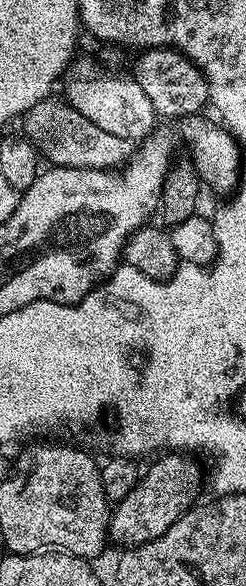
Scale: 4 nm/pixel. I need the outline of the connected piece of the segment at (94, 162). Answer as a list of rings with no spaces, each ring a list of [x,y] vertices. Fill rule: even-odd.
[[[55,96],[42,98],[37,104],[33,104],[33,108],[22,115],[22,122],[22,133],[27,141],[46,161],[48,158],[51,166],[113,170],[122,167],[133,153],[133,144],[129,140],[97,128],[93,120],[85,120],[81,112],[77,112],[66,101],[58,102]]]

